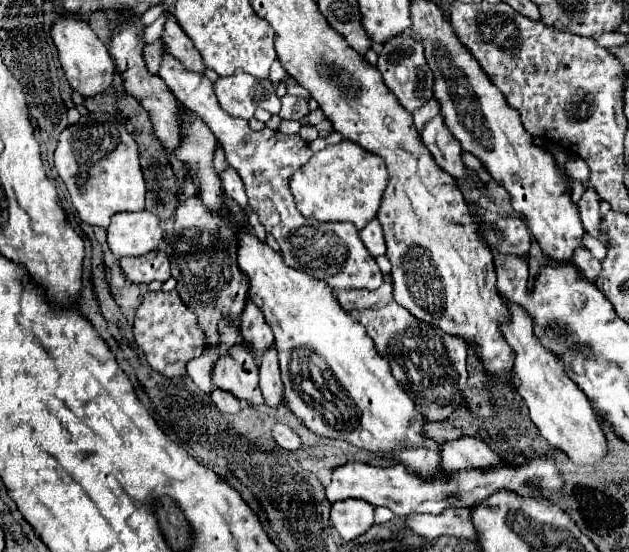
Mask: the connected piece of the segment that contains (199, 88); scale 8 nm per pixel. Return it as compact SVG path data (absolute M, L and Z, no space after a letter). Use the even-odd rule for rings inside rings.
M163 46L163 58L161 68L157 72L169 90L175 94L175 98L189 110L193 110L199 118L207 122L207 126L213 130L213 134L219 138L227 162L239 172L239 176L245 182L245 190L249 196L249 206L259 214L261 224L267 228L269 234L275 236L275 240L281 246L281 256L287 266L301 270L309 274L311 278L327 282L331 288L365 288L375 290L383 284L383 274L363 246L359 232L355 226L347 222L319 222L319 220L307 220L299 214L295 208L291 190L289 190L289 178L295 170L299 170L311 156L311 148L307 142L299 138L299 134L287 136L279 130L263 128L259 132L253 132L247 124L247 120L231 118L217 102L217 96L213 92L213 82L205 74L197 74L187 70L175 56L165 52Z

